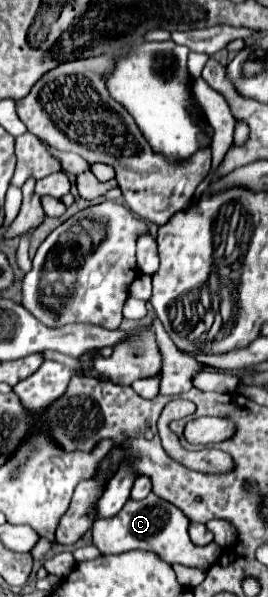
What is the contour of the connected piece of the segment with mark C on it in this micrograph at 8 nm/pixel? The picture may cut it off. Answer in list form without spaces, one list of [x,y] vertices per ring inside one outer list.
[[[150,493],[142,501],[132,501],[132,499],[126,501],[124,509],[112,519],[96,519],[92,525],[92,535],[94,535],[94,545],[102,555],[120,555],[132,549],[144,549],[156,553],[168,565],[180,563],[186,567],[210,569],[210,565],[218,561],[222,552],[214,542],[206,547],[194,545],[188,537],[188,517],[168,501],[156,497],[154,493]]]

